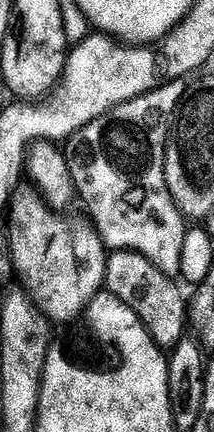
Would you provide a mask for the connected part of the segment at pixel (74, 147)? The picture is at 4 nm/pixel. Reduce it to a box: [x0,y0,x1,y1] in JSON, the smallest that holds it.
[65,80,189,276]

